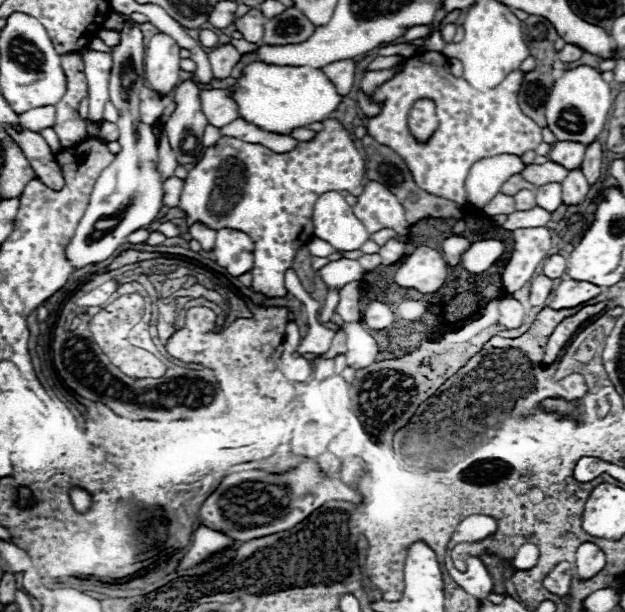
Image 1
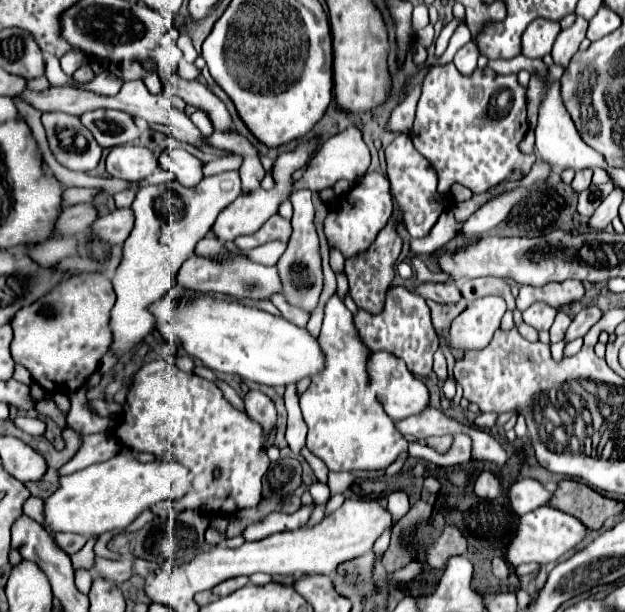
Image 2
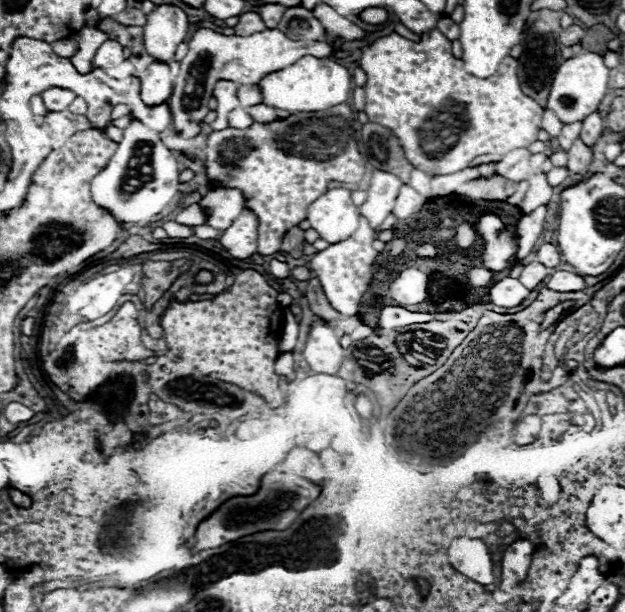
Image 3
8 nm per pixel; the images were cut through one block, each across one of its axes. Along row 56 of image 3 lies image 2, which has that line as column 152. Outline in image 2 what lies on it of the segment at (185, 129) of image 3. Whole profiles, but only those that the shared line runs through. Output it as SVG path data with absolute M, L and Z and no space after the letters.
M224 172L202 178L196 186L190 188L174 180L154 186L148 184L136 190L136 198L132 202L136 224L122 246L124 256L112 278L116 304L112 308L110 320L114 334L110 350L114 350L120 358L128 354L146 334L152 332L154 316L146 308L150 302L158 300L160 294L166 294L172 284L176 284L180 266L194 254L198 240L212 230L220 210L234 202L238 192L238 172Z

